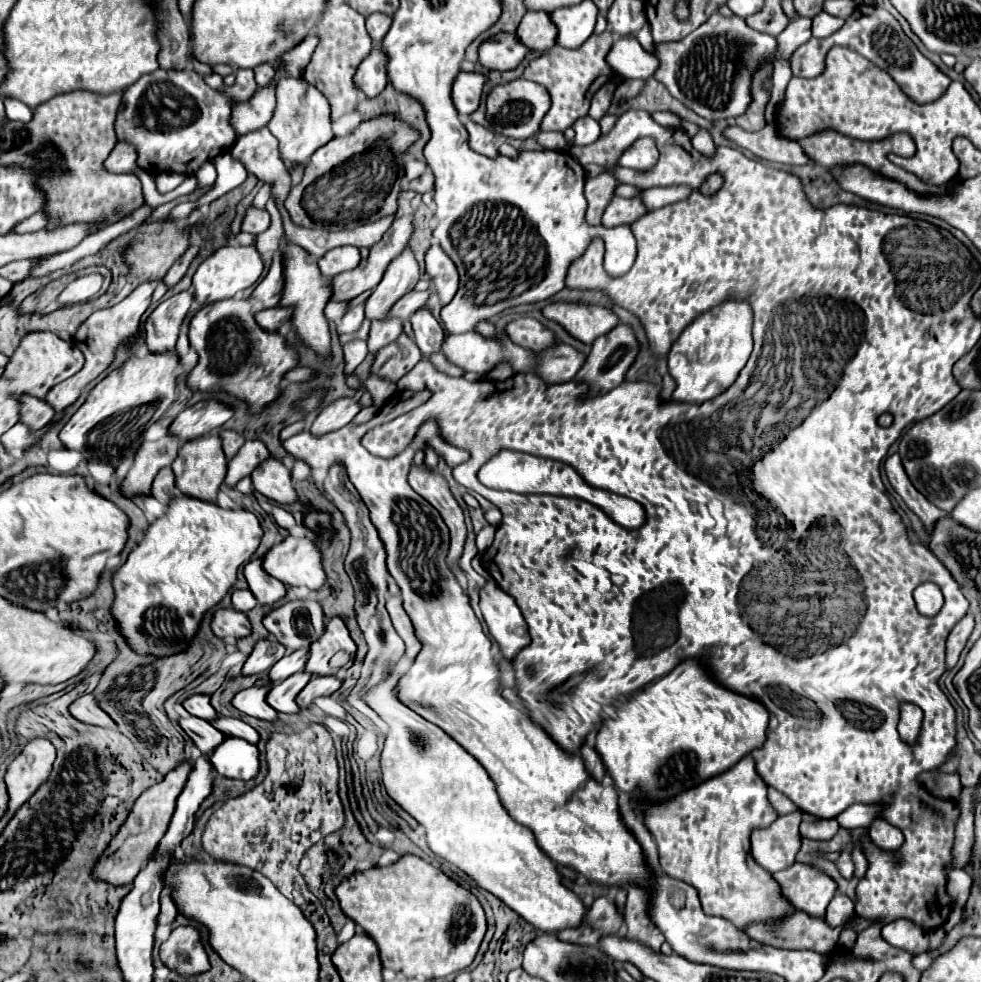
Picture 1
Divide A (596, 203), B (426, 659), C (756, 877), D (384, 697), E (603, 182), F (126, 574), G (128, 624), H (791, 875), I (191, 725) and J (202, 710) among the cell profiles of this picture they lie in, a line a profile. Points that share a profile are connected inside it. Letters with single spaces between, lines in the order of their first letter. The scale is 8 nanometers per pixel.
A E
B
C
D
F G
H
I
J

